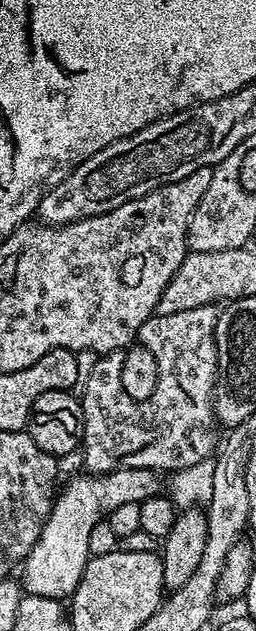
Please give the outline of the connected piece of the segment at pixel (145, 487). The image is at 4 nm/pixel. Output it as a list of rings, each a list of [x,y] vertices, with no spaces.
[[[116,468],[112,472],[103,474],[73,475],[66,483],[69,484],[65,488],[63,485],[59,489],[52,505],[52,513],[48,515],[42,526],[42,534],[38,534],[38,542],[34,542],[34,546],[22,561],[22,569],[24,568],[23,591],[29,596],[41,596],[59,602],[71,597],[90,559],[88,554],[90,550],[90,530],[94,530],[94,526],[98,526],[100,520],[105,519],[108,513],[113,512],[115,508],[126,502],[141,504],[146,498],[161,495],[162,478],[160,482],[160,476],[161,473],[155,468]]]

